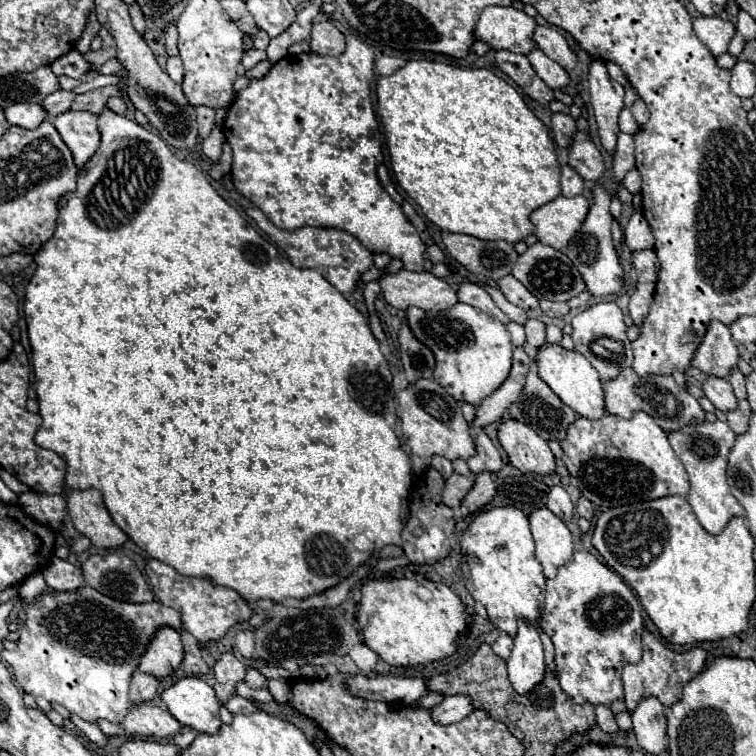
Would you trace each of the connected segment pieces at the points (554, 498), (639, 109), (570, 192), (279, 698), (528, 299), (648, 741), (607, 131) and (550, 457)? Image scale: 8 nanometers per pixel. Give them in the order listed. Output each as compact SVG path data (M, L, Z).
M552 486L550 494L548 494L548 502L546 506L564 522L570 522L574 516L574 506L572 500L568 496L568 492L562 486Z
M636 100L636 102L630 106L630 110L632 110L632 114L634 114L634 118L636 118L636 122L638 122L640 126L644 126L644 124L648 122L650 112L648 112L648 108L646 108L646 104L644 104L642 100Z
M562 166L560 188L562 188L562 196L578 196L578 194L582 194L584 180L570 166Z
M278 678L278 680L270 680L268 690L272 692L274 700L278 704L288 704L290 696L292 696L292 682L288 678Z
M508 274L508 276L500 278L496 282L496 286L504 292L504 296L506 296L508 302L520 306L522 310L534 310L534 308L538 308L538 300L514 276Z
M646 696L638 702L638 706L632 712L634 732L638 744L652 754L660 754L666 750L666 716L664 716L664 704L654 698Z
M598 58L592 60L588 84L590 84L590 102L598 124L598 136L602 148L612 156L616 152L616 136L620 132L618 114L624 106L624 86L610 80L606 72L606 62Z
M506 418L498 426L498 440L504 452L508 454L508 460L512 466L516 466L522 472L532 472L532 474L552 474L556 464L554 464L554 454L548 448L548 442L540 438L530 426Z

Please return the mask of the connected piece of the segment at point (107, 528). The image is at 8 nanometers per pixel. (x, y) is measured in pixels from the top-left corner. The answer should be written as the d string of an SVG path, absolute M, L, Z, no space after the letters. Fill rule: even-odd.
M94 488L70 492L68 514L76 530L88 536L96 548L120 548L124 542L128 542L126 532L112 522L102 494Z

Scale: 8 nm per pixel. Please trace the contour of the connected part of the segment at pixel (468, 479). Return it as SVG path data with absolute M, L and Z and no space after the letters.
M452 474L446 484L444 484L444 492L442 492L442 502L448 508L458 508L462 498L466 496L466 492L472 488L474 484L474 476L460 476L460 474Z

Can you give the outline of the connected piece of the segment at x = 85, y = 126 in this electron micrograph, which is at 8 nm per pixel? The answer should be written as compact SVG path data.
M68 110L52 118L52 124L60 132L64 144L72 150L78 168L82 168L100 146L100 132L96 122L98 122L96 114L74 110Z

